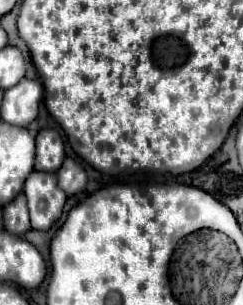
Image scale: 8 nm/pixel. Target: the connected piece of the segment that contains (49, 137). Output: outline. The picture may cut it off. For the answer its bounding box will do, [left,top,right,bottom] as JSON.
[35,129,65,173]

